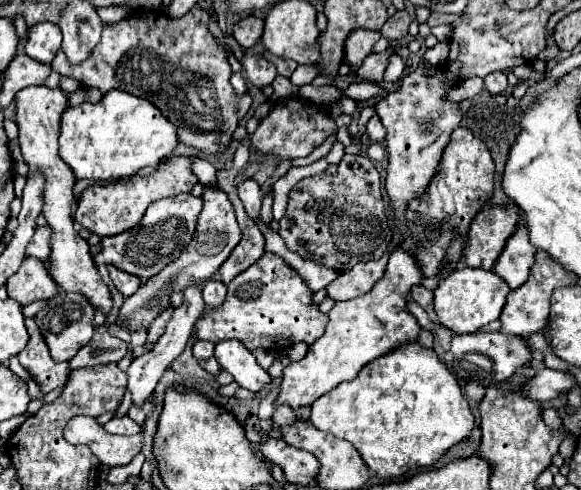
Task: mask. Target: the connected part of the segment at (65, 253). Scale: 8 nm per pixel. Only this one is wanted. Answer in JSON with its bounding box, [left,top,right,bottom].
[16,86,112,316]

